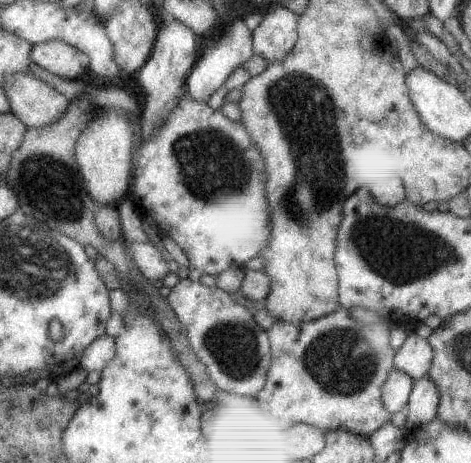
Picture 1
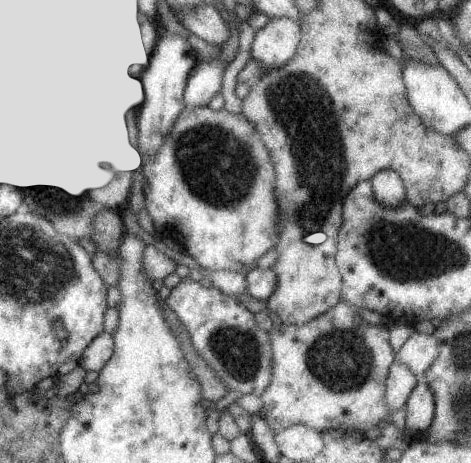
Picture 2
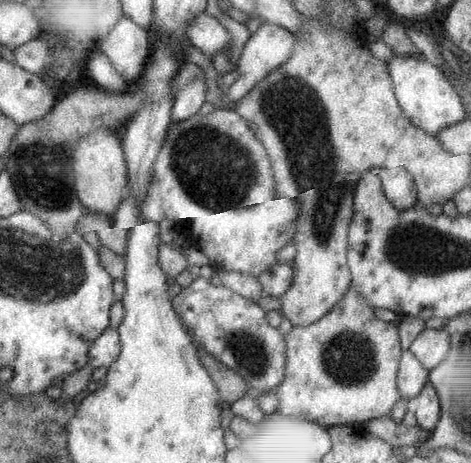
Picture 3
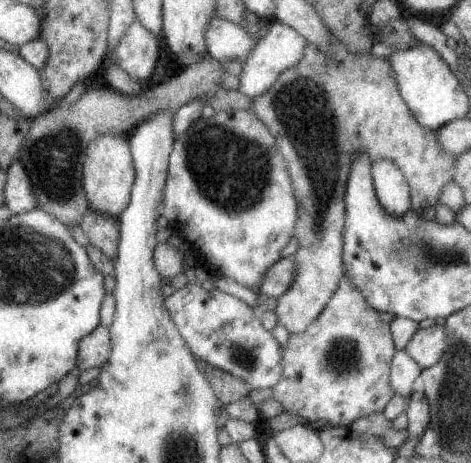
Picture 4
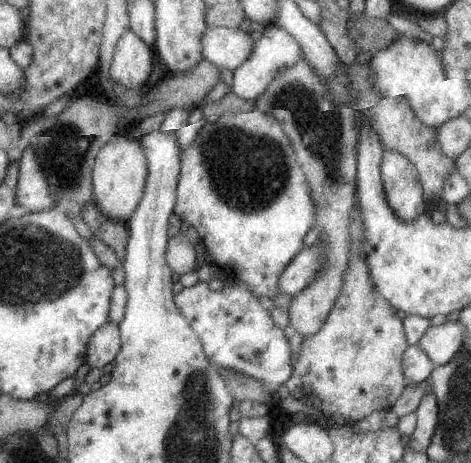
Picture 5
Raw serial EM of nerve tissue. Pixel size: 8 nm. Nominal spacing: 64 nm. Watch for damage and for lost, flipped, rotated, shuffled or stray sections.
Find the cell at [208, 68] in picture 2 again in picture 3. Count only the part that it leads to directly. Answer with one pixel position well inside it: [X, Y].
[190, 100]

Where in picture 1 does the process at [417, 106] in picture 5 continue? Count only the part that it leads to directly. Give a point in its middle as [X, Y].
[443, 107]

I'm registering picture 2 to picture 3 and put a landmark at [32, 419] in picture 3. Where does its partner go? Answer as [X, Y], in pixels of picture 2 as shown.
[23, 421]

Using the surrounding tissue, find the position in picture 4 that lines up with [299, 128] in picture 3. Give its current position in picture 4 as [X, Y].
[308, 126]

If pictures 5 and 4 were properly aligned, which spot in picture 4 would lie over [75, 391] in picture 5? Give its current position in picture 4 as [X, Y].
[66, 393]

